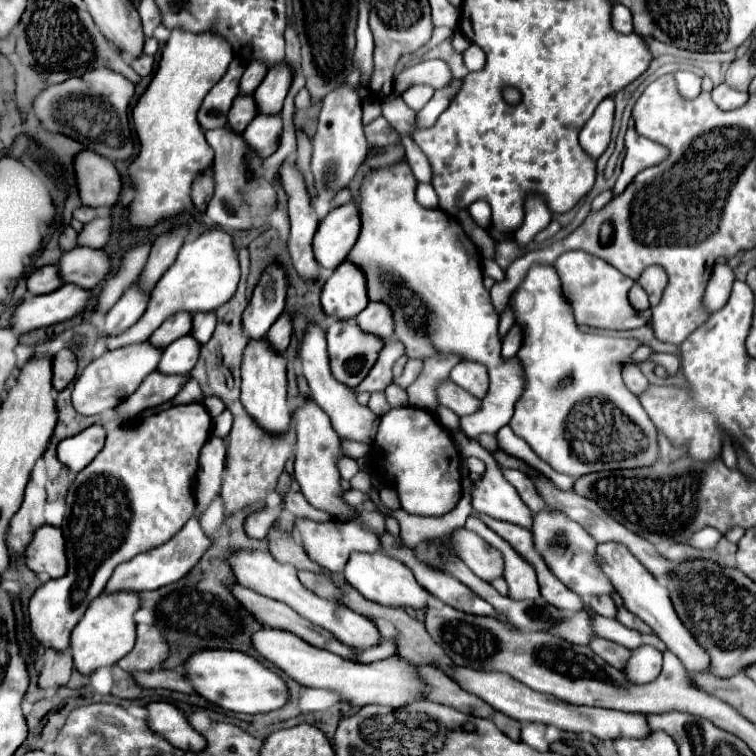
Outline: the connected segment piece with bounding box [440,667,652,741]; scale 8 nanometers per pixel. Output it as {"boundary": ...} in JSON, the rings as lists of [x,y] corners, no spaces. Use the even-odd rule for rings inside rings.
{"boundary":[[[440,667],[442,671],[446,671],[448,677],[452,677],[462,689],[466,689],[468,693],[474,693],[478,695],[480,699],[484,699],[488,705],[492,705],[494,709],[502,711],[504,715],[510,715],[518,721],[534,721],[534,723],[544,723],[544,725],[554,725],[562,731],[570,731],[570,733],[590,733],[598,739],[608,739],[608,741],[616,741],[620,737],[632,737],[632,739],[646,739],[652,731],[650,731],[650,725],[648,725],[648,719],[644,713],[626,713],[626,711],[614,711],[614,709],[602,709],[602,707],[582,707],[582,705],[572,705],[572,703],[566,703],[562,699],[554,699],[554,695],[542,695],[522,683],[518,683],[516,679],[512,679],[510,675],[506,673],[488,673],[488,671],[474,671],[470,667],[452,667],[452,669],[444,669]]]}

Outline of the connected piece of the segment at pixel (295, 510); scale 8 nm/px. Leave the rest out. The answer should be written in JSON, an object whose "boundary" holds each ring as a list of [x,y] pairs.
{"boundary":[[[288,491],[282,497],[282,501],[284,501],[284,509],[290,511],[298,519],[312,519],[316,523],[328,523],[328,521],[332,521],[330,515],[326,515],[326,511],[318,511],[316,507],[310,507],[310,503],[304,499],[302,493]]]}

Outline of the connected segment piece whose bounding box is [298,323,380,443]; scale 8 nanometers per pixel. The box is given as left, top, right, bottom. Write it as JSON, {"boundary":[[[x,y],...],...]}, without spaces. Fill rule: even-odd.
{"boundary":[[[308,323],[304,337],[300,339],[300,349],[298,349],[298,359],[302,365],[302,373],[308,379],[310,385],[310,393],[312,399],[326,411],[326,415],[332,421],[332,427],[336,429],[336,433],[340,437],[348,437],[348,439],[356,439],[362,443],[372,443],[380,417],[374,415],[368,407],[358,405],[354,393],[350,391],[350,387],[338,383],[332,373],[330,373],[330,363],[328,363],[328,353],[326,353],[326,339],[324,339],[324,329],[318,323]]]}

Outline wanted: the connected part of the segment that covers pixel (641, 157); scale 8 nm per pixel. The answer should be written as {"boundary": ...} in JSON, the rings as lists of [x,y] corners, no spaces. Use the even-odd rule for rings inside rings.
{"boundary":[[[628,129],[628,133],[626,133],[626,157],[622,163],[622,173],[616,181],[616,185],[612,187],[614,197],[618,197],[628,187],[628,183],[634,179],[634,175],[644,171],[646,167],[654,167],[656,163],[662,163],[662,159],[666,159],[666,155],[668,155],[666,147],[638,135],[636,129]]]}

